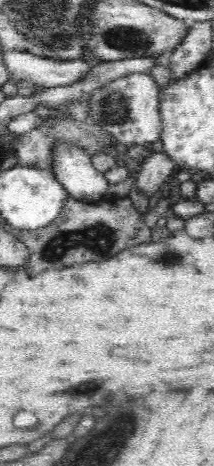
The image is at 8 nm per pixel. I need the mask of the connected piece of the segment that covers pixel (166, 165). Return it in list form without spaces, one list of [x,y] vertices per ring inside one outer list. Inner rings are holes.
[[[152,153],[143,158],[140,171],[137,173],[136,189],[147,194],[149,200],[160,190],[164,180],[172,175],[177,163],[166,153]]]

